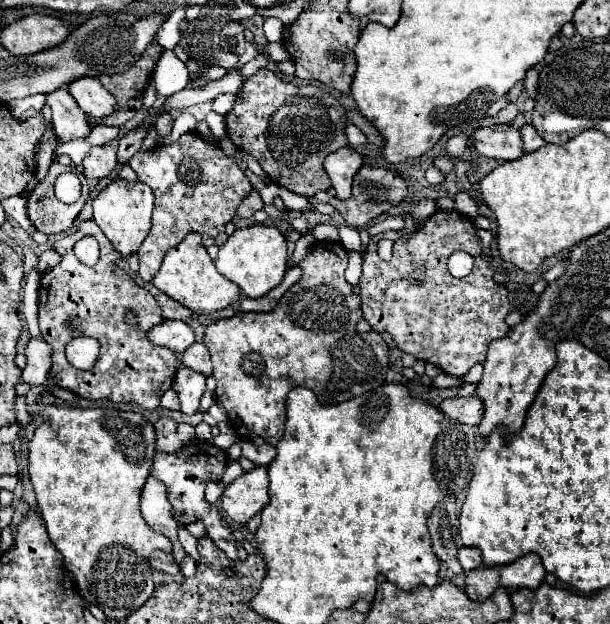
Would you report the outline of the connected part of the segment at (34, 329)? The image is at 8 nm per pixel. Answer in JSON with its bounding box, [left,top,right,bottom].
[21,270,41,336]

